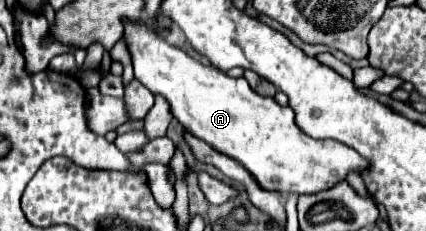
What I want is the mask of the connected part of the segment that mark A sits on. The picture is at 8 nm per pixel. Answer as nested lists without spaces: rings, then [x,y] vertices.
[[[123,18],[123,40],[129,48],[133,68],[135,68],[135,80],[139,80],[143,86],[151,90],[153,96],[163,96],[169,102],[173,118],[183,124],[187,132],[193,136],[205,140],[209,146],[219,150],[221,154],[227,154],[235,158],[239,164],[243,164],[253,178],[263,186],[265,190],[277,190],[277,192],[297,192],[297,194],[313,194],[325,188],[331,188],[335,182],[345,180],[347,172],[361,172],[367,168],[367,162],[349,146],[343,146],[335,140],[315,140],[309,134],[305,134],[297,122],[295,112],[289,106],[279,106],[273,98],[265,98],[257,94],[245,78],[231,78],[219,68],[199,62],[193,56],[185,54],[183,50],[171,46],[161,34],[157,34],[153,28],[149,28],[141,20],[129,20]]]

